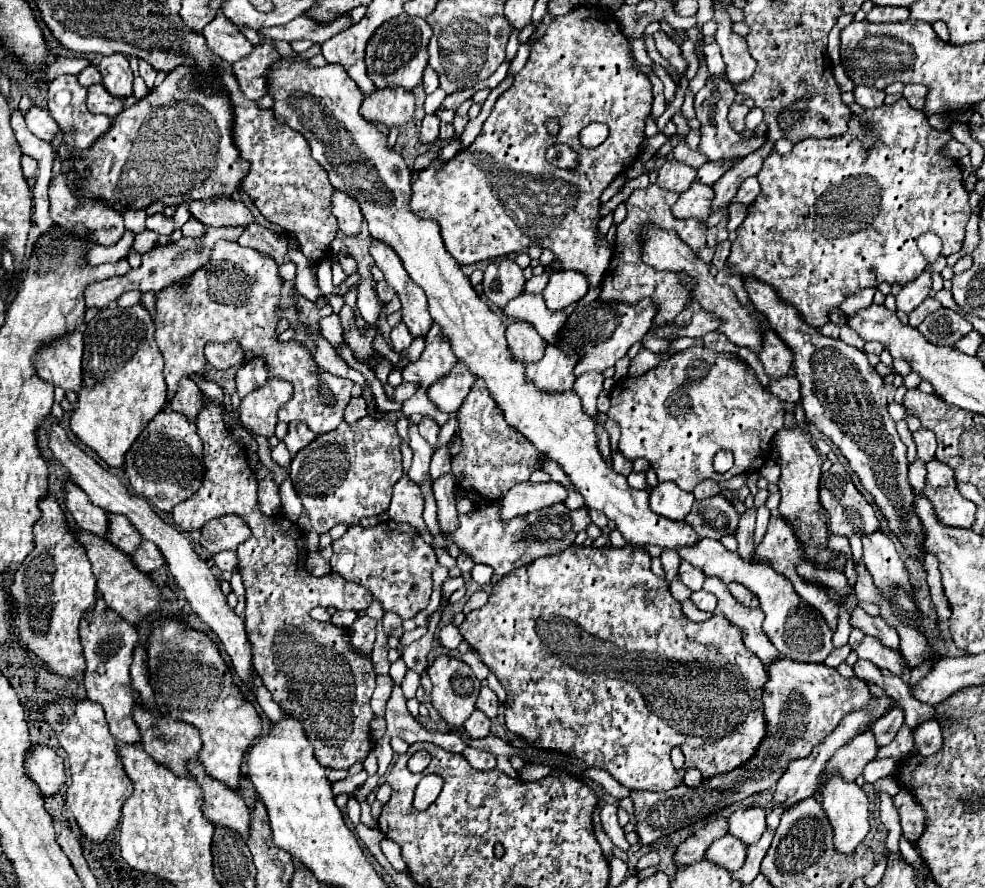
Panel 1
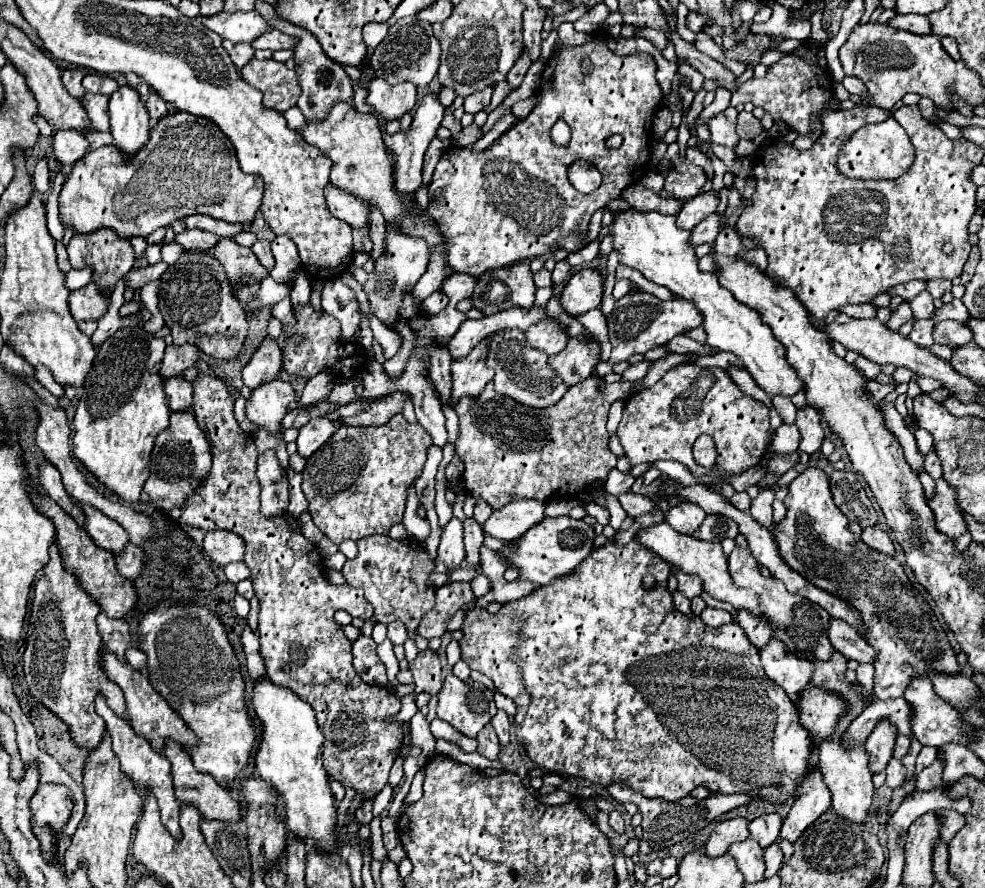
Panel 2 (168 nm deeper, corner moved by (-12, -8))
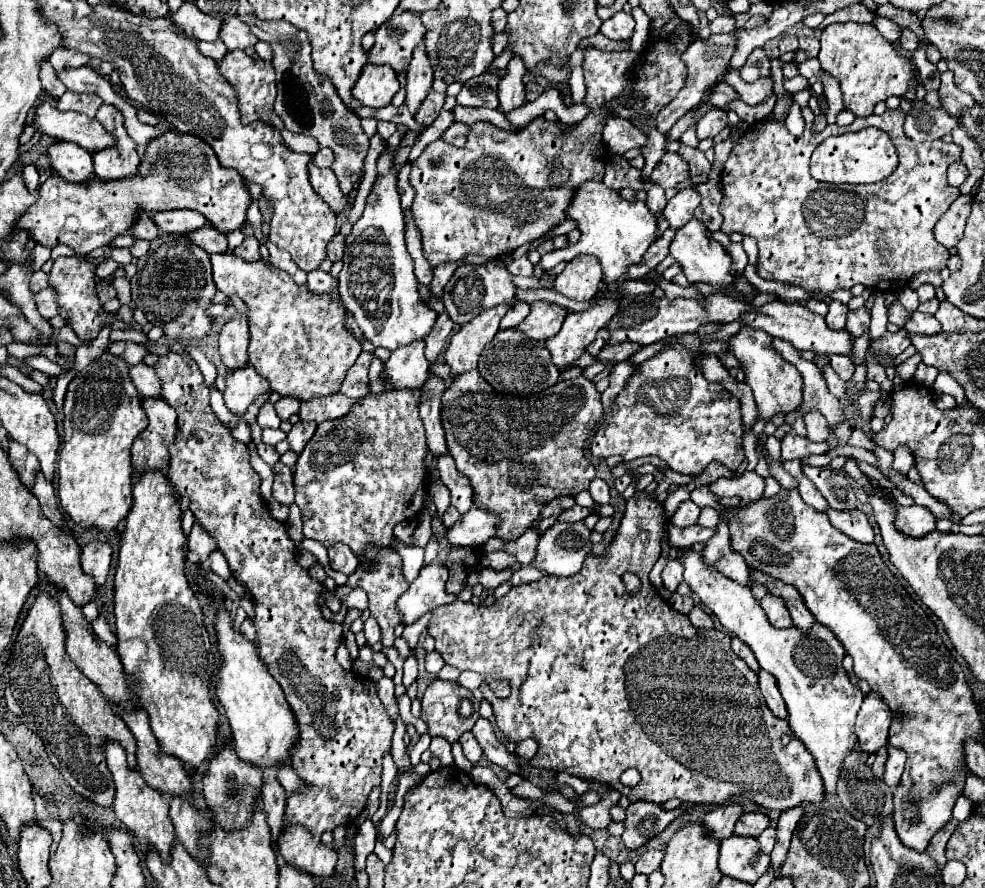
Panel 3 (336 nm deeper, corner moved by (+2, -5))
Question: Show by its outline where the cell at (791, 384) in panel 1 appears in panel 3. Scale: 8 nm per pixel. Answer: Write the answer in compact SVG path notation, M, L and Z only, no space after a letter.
M794 431L782 439L782 459L804 459L810 455L824 455L832 447L828 443L814 443L810 439L798 437Z

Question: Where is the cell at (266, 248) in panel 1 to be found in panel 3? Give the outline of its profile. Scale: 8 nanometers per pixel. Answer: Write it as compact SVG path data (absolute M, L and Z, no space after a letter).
M246 237L244 243L234 251L236 257L244 259L244 261L258 261L260 259L260 249L258 249L258 239L256 237Z

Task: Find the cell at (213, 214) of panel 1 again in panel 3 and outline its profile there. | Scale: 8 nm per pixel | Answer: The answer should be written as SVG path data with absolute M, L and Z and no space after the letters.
M160 211L152 215L152 221L158 225L160 233L186 233L196 231L206 225L204 215L198 211Z

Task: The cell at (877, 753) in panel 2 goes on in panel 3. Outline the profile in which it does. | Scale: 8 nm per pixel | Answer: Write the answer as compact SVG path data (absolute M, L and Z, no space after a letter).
M870 691L864 697L864 703L856 719L856 735L862 753L870 755L888 743L890 721L892 721L892 711L880 699L880 695L876 695L876 691Z

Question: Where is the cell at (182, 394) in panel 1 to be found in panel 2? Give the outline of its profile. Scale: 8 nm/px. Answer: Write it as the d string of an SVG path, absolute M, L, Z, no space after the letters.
M170 378L164 382L166 386L166 396L168 396L168 406L172 412L188 412L192 402L194 402L194 388L192 382L182 380L182 378Z

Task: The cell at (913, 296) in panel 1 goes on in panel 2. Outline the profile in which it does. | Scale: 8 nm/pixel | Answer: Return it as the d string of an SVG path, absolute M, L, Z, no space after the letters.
M920 292L914 300L910 300L910 308L914 312L914 318L930 318L934 314L934 298L930 292Z

